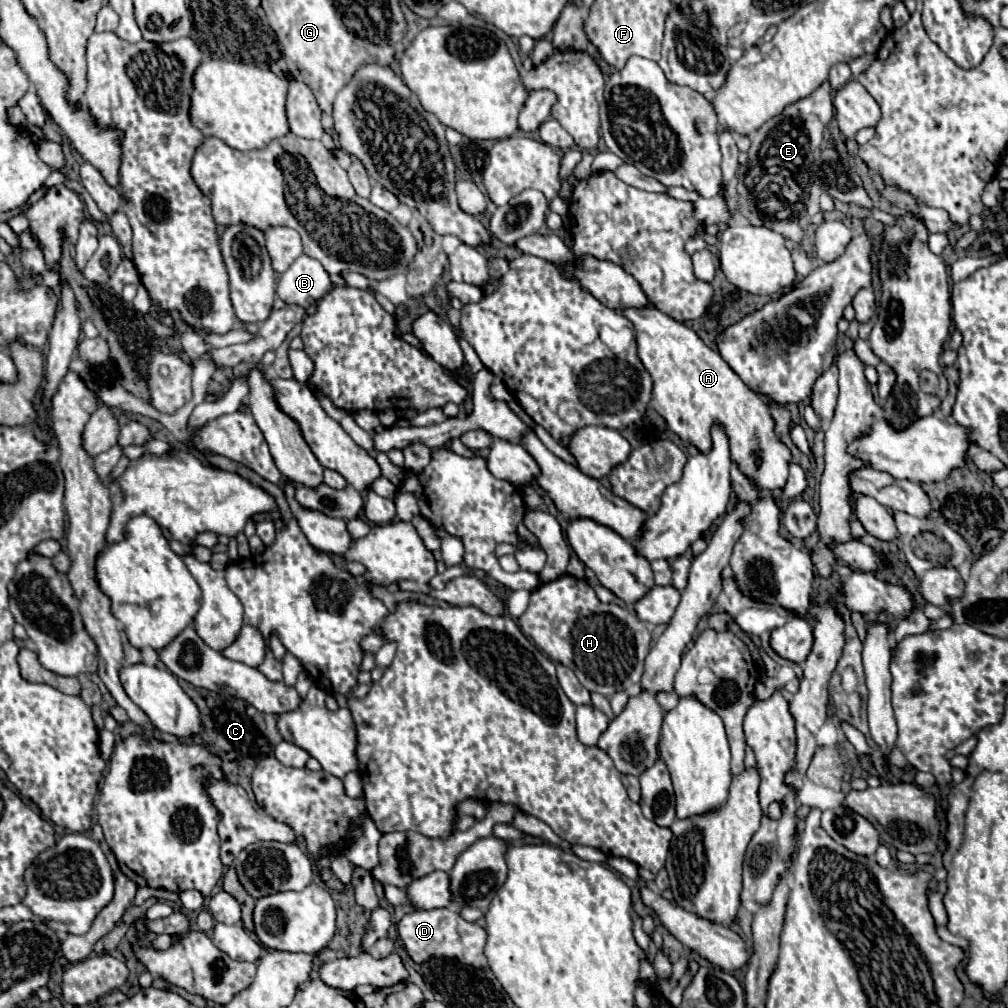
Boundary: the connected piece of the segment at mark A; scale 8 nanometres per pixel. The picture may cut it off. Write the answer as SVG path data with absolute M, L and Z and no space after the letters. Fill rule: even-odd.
M652 306L622 310L622 314L636 328L638 356L654 380L650 404L668 422L668 428L700 452L708 452L712 448L712 424L720 424L730 442L732 462L744 472L748 482L764 490L784 488L792 454L776 436L776 424L768 416L768 402L752 392L722 356L708 348L688 326ZM756 448L760 448L760 464L756 464Z

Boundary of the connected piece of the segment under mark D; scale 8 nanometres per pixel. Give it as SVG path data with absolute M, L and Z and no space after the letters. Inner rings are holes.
M434 908L434 910L414 910L406 914L398 924L398 934L408 950L410 958L416 964L426 962L428 958L446 958L458 960L470 968L486 968L484 944L486 944L486 928L476 922L466 922L458 912L450 908Z

